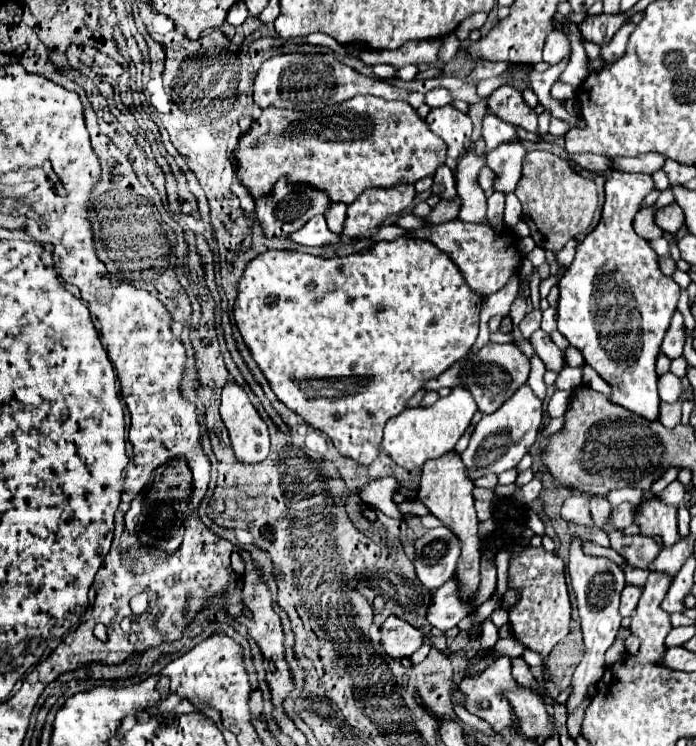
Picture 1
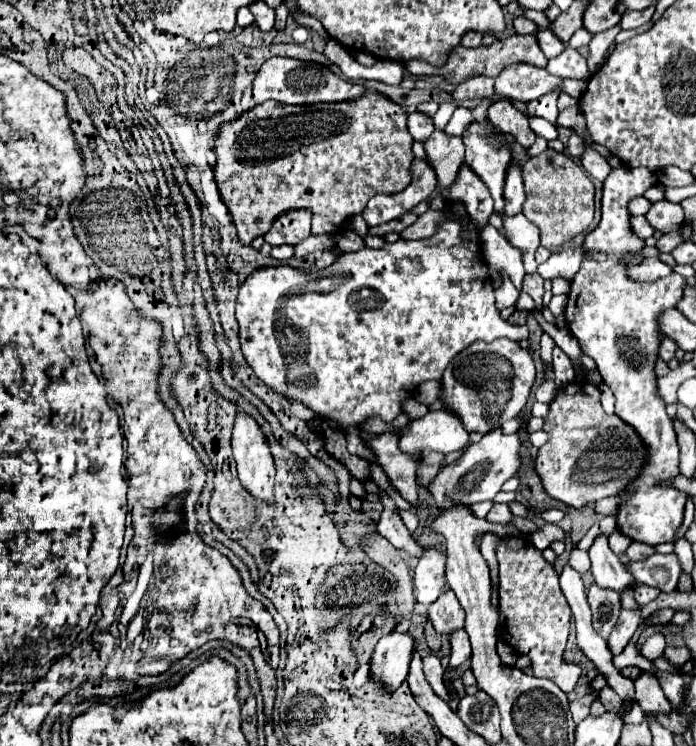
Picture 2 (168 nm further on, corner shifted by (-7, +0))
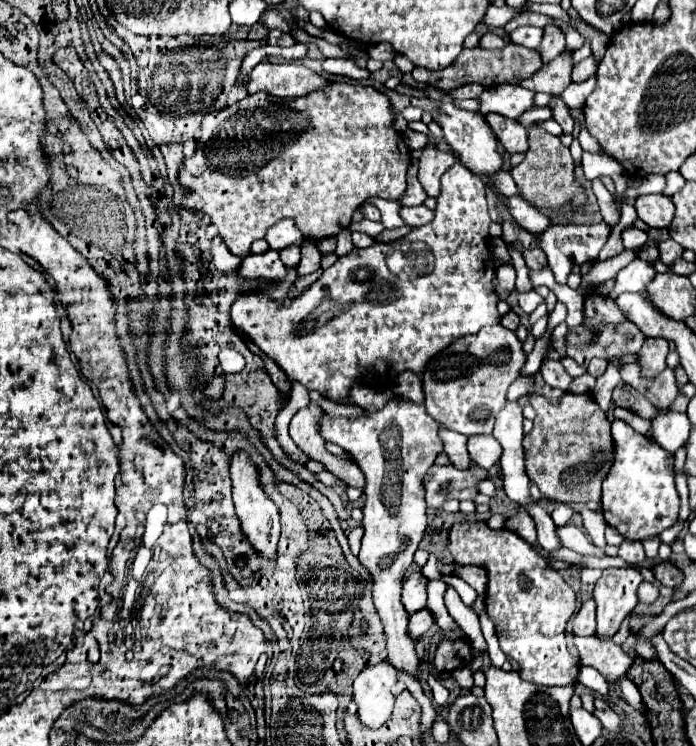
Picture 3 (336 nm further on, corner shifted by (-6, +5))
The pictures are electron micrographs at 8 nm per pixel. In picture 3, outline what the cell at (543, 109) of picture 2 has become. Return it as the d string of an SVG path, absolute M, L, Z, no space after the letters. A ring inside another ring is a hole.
M517 84L491 86L479 96L481 114L497 112L507 118L521 118L525 112L535 108L535 92L525 90Z

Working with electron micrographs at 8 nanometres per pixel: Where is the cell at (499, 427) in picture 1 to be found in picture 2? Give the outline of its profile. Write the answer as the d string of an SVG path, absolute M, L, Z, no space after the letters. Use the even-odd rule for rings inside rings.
M500 429L490 431L490 433L484 435L478 443L470 443L468 449L466 449L454 463L444 465L444 467L438 471L438 475L436 475L436 477L430 481L430 485L428 485L428 491L430 491L430 495L434 497L438 509L446 509L446 511L448 511L448 509L456 507L456 503L460 503L460 505L470 505L470 503L494 499L494 495L500 491L502 483L508 481L508 479L518 471L518 467L520 467L520 447L522 447L522 445L520 445L518 433L514 433L514 435L504 435Z

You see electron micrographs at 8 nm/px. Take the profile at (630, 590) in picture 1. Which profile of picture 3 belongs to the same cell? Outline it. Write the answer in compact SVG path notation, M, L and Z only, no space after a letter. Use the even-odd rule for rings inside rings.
M599 634L575 636L575 646L581 654L581 664L597 668L607 682L615 676L623 676L633 664L633 656L625 654L613 638L599 638Z

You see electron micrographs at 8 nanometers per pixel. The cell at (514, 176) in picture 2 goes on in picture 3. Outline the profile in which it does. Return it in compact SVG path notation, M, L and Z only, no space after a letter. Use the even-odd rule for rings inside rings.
M511 196L507 206L509 206L509 212L515 218L515 222L519 222L519 226L523 226L525 230L531 230L533 234L539 234L539 230L543 230L545 226L551 224L545 214L539 214L539 210L535 210L535 206L531 206L521 196Z

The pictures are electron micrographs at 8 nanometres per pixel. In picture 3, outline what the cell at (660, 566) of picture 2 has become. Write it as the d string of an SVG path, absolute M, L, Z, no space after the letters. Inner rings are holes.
M567 524L567 526L561 526L557 530L559 530L559 538L561 538L565 548L571 548L579 554L589 554L589 556L599 556L599 558L605 556L605 552L601 548L597 548L591 540L585 538L581 528L577 528L573 524Z

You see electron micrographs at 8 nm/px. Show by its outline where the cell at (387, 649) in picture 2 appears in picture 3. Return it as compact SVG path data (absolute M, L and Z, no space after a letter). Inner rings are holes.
M381 660L377 664L367 664L353 682L353 700L357 704L359 718L369 728L379 728L389 720L395 694L393 686L397 682L397 670Z

